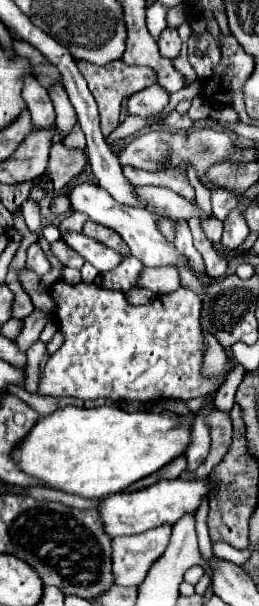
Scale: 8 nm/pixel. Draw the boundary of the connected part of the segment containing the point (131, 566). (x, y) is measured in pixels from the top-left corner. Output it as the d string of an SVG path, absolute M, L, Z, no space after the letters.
M161 525L131 537L113 539L115 585L141 585L149 567L163 555L171 527Z

